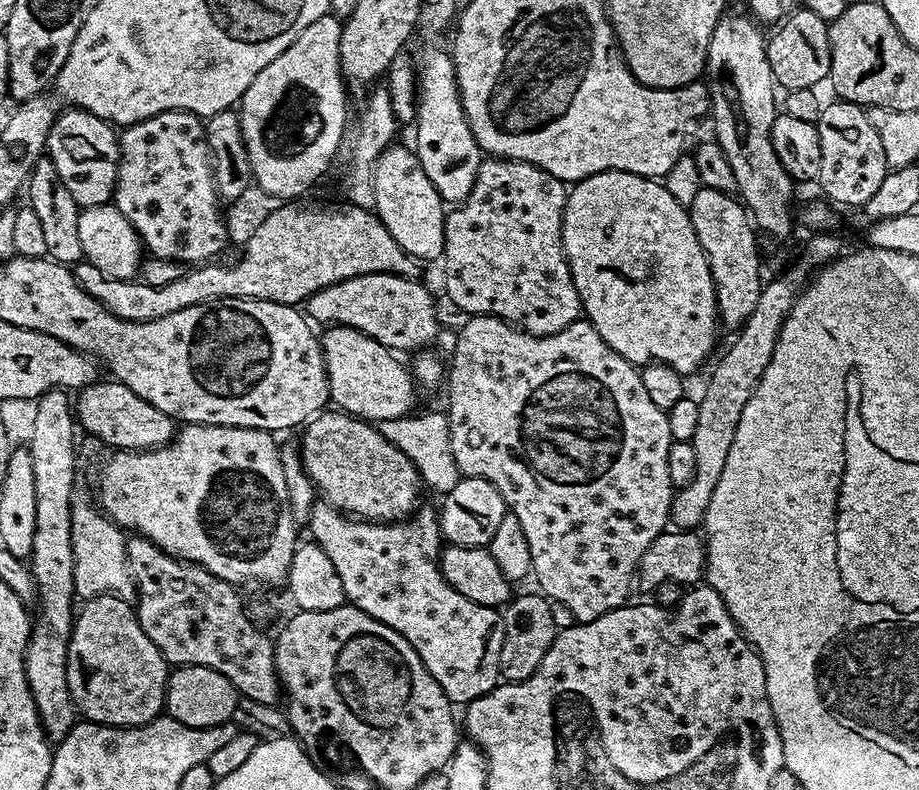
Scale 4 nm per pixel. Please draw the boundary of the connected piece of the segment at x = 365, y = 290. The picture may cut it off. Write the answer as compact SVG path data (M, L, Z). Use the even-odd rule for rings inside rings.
M393 272L362 274L318 290L306 302L306 312L317 325L357 328L379 344L401 353L411 348L424 350L439 334L440 320L427 286L418 281L411 276L395 276Z

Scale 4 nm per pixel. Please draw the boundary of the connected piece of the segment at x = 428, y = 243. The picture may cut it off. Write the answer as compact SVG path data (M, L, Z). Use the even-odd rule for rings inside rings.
M396 142L378 158L374 166L374 202L376 215L408 256L418 262L443 257L446 201L434 190L434 182L426 178L426 170L422 170L422 162L411 147L403 148Z

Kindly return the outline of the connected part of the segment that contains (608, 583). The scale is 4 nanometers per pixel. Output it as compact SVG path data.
M468 316L465 321L456 336L456 345L452 348L452 364L450 360L446 368L450 450L454 454L454 462L458 462L461 477L486 478L486 482L490 482L498 490L498 494L502 494L505 509L511 516L518 518L522 534L526 534L532 559L531 575L534 580L536 576L536 584L541 588L537 589L553 605L561 604L573 616L571 619L575 623L594 622L594 618L602 618L602 614L610 610L625 607L630 600L628 595L632 588L634 592L634 585L638 580L642 554L646 554L650 542L654 542L658 534L666 531L672 515L674 489L670 482L669 455L673 438L667 411L654 406L654 401L646 395L646 390L642 387L640 368L615 352L586 318L575 320L570 326L545 336L525 332L498 316Z

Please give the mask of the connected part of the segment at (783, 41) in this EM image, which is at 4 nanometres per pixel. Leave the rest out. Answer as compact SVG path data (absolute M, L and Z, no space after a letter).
M800 6L795 12L779 21L778 27L775 29L777 32L773 36L767 37L770 70L781 89L816 88L823 80L825 83L829 79L832 71L832 59L830 58L828 25L829 21L818 18L818 14Z

